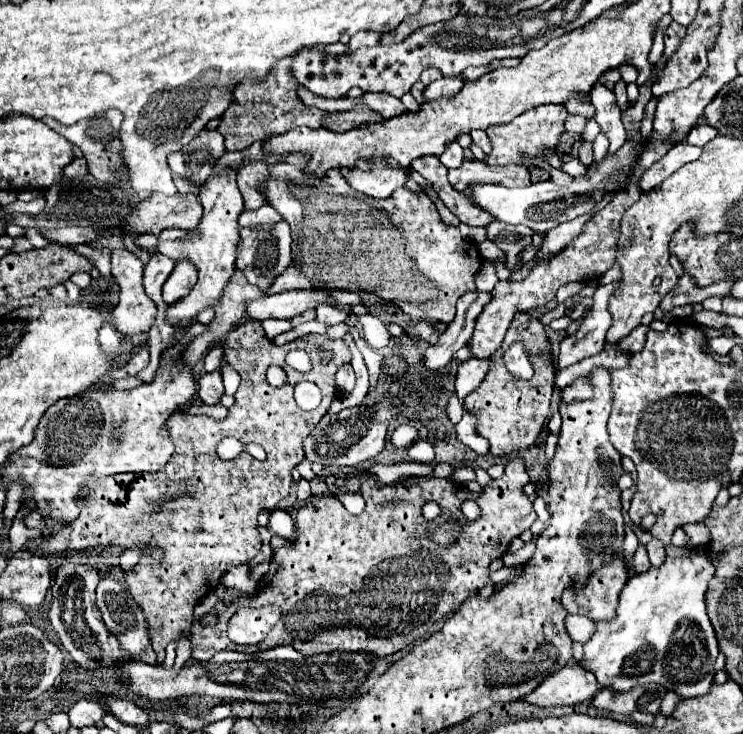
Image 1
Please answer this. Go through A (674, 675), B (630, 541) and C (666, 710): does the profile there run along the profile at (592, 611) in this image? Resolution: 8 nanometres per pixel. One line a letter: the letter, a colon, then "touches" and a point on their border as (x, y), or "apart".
A: touches (617, 601)
B: touches (625, 558)
C: apart

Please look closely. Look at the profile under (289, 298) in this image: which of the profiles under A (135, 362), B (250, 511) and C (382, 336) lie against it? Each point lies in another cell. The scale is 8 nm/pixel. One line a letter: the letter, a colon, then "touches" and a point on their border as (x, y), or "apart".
A: apart
B: touches (253, 320)
C: apart

